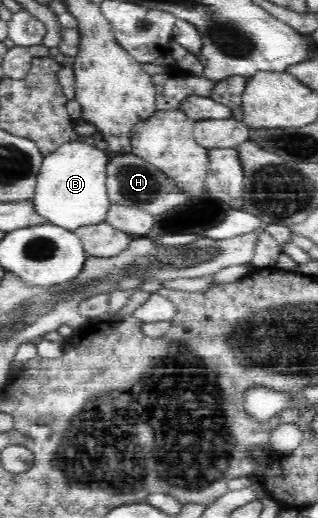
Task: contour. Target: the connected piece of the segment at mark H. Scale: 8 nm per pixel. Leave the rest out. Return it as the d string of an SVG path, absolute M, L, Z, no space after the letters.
M133 153L119 154L108 162L106 191L112 205L135 206L153 217L173 213L174 207L185 205L189 199L163 171Z

